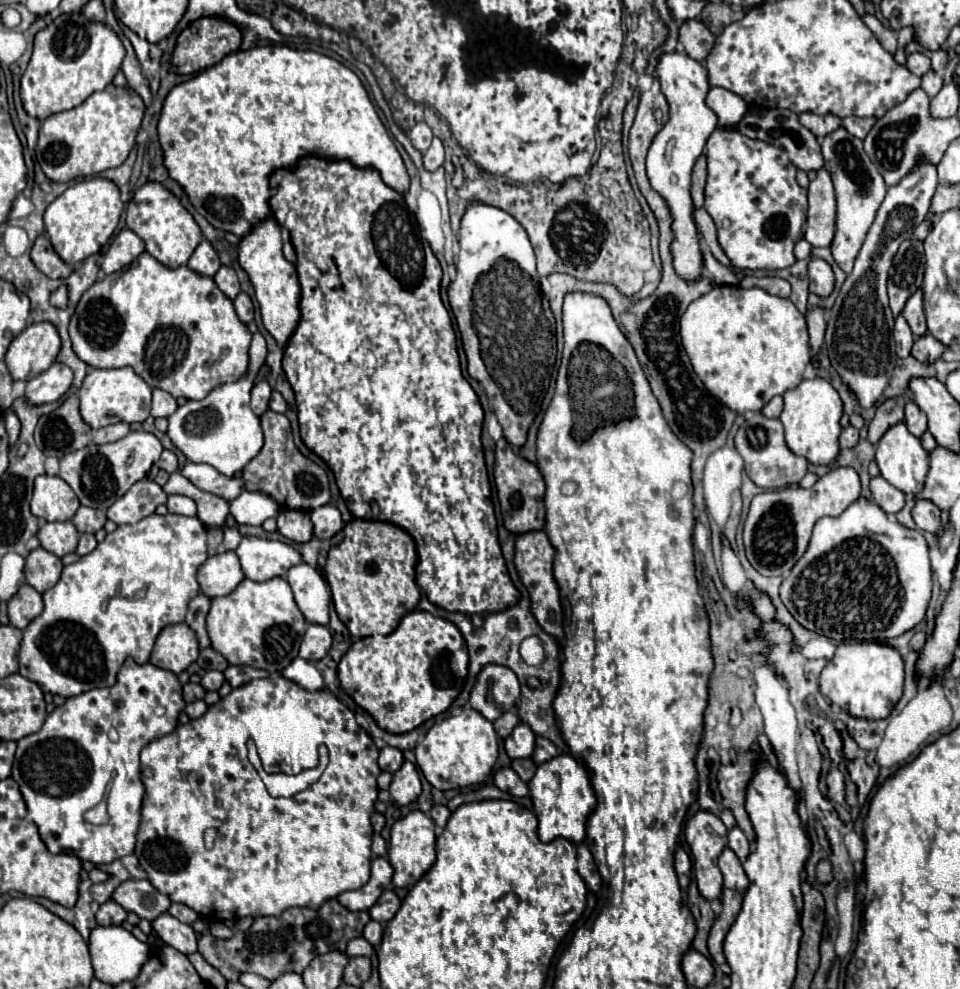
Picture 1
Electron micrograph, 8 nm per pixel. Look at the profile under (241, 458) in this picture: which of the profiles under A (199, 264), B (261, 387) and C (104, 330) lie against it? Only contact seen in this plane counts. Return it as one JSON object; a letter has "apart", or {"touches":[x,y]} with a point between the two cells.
{"A":"apart","B":{"touches":[249,400]},"C":{"touches":[230,381]}}

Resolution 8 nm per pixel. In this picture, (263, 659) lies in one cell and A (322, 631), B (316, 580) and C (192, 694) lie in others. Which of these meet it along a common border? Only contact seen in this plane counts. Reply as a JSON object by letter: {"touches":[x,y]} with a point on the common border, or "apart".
{"A":{"touches":[302,639]},"B":{"touches":[296,602]},"C":"apart"}

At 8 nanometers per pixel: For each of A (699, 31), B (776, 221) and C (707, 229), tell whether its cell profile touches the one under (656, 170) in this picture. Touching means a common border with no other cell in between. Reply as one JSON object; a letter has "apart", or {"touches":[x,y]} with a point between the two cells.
{"A":{"touches":[690,56]},"B":{"touches":[707,138]},"C":{"touches":[696,227]}}

